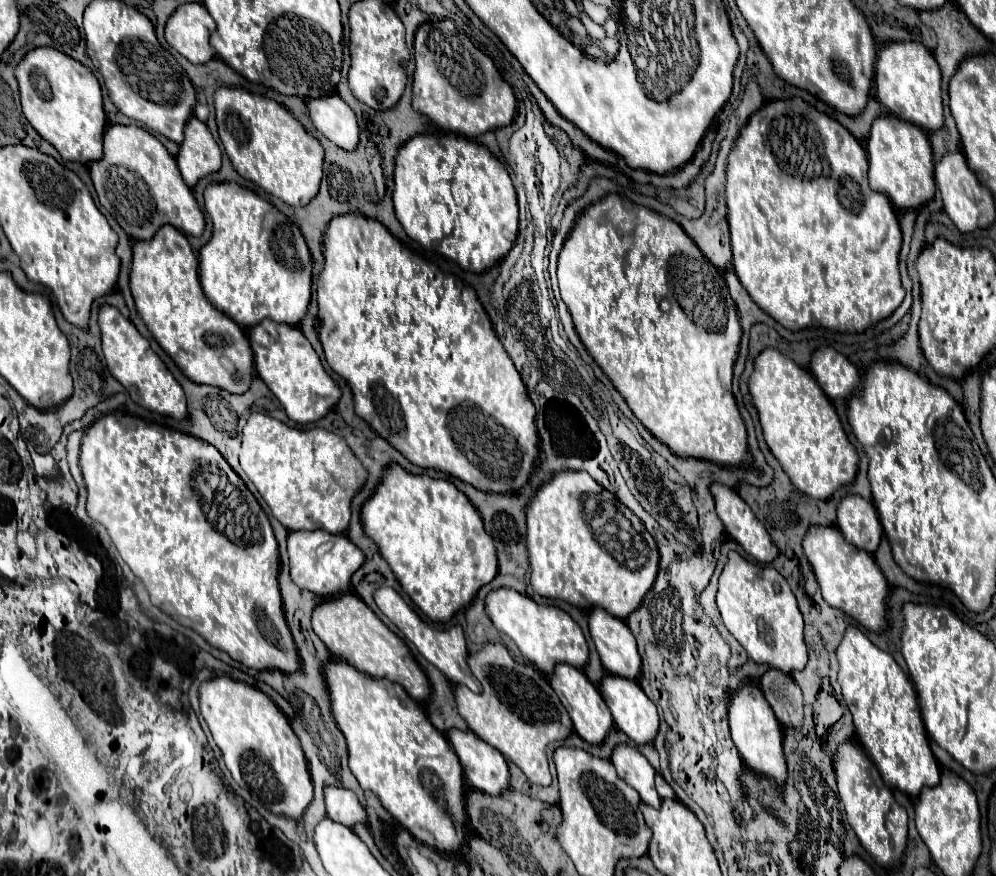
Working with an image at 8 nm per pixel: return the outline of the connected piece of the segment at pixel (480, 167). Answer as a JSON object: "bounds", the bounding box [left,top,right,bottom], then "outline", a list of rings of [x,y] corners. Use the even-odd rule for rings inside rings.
{"bounds":[394,134,518,272],"outline":[[[420,134],[400,146],[394,168],[394,208],[406,234],[422,246],[438,242],[440,252],[468,272],[484,272],[498,264],[518,234],[518,200],[508,170],[474,140],[458,134]]]}

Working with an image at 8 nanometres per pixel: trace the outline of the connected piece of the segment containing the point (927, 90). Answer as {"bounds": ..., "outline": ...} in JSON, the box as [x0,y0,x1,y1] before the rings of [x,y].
{"bounds":[876,42,944,130],"outline":[[[892,42],[880,48],[876,60],[876,96],[878,100],[902,120],[908,120],[924,130],[938,130],[944,124],[940,66],[932,52],[920,42]]]}

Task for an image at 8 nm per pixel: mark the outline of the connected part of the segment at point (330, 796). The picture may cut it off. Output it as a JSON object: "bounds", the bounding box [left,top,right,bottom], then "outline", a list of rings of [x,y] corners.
{"bounds":[324,786,366,828],"outline":[[[326,786],[324,798],[326,798],[326,814],[334,822],[340,822],[348,828],[352,828],[358,822],[366,822],[364,806],[358,802],[358,796],[352,790]]]}

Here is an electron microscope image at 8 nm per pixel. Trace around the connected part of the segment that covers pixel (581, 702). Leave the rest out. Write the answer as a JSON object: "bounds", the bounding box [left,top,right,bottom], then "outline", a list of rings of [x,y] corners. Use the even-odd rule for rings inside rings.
{"bounds":[548,664,612,744],"outline":[[[556,664],[554,672],[548,674],[548,682],[552,684],[552,690],[556,692],[556,696],[560,696],[560,702],[564,704],[564,708],[568,708],[568,714],[572,718],[574,730],[580,738],[584,738],[588,744],[600,744],[606,734],[612,728],[612,716],[608,706],[604,704],[598,688],[584,676],[582,670],[570,666],[570,664]]]}

